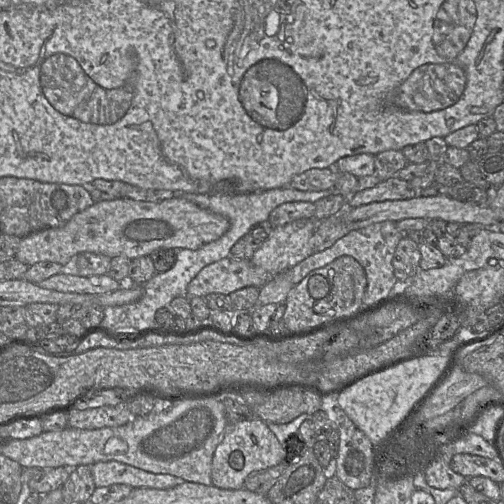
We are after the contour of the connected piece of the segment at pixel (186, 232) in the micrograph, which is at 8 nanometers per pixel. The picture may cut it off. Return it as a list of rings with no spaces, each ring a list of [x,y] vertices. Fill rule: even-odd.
[[[182,197],[159,202],[115,198],[95,202],[63,226],[25,236],[15,257],[29,267],[39,262],[55,262],[63,266],[73,256],[83,252],[102,254],[111,259],[126,256],[133,260],[158,249],[196,250],[219,239],[229,227],[226,217],[200,208]]]

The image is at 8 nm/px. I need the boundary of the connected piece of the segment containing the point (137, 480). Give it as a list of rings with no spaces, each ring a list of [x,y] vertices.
[[[118,461],[98,462],[90,466],[96,487],[126,484],[133,488],[170,489],[184,482],[170,474],[154,474]]]

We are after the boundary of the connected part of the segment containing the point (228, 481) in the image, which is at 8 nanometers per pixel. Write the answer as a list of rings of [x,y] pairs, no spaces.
[[[253,416],[250,419],[228,423],[212,459],[212,485],[222,489],[241,489],[253,472],[274,467],[288,460],[287,449],[281,445],[268,424]]]

